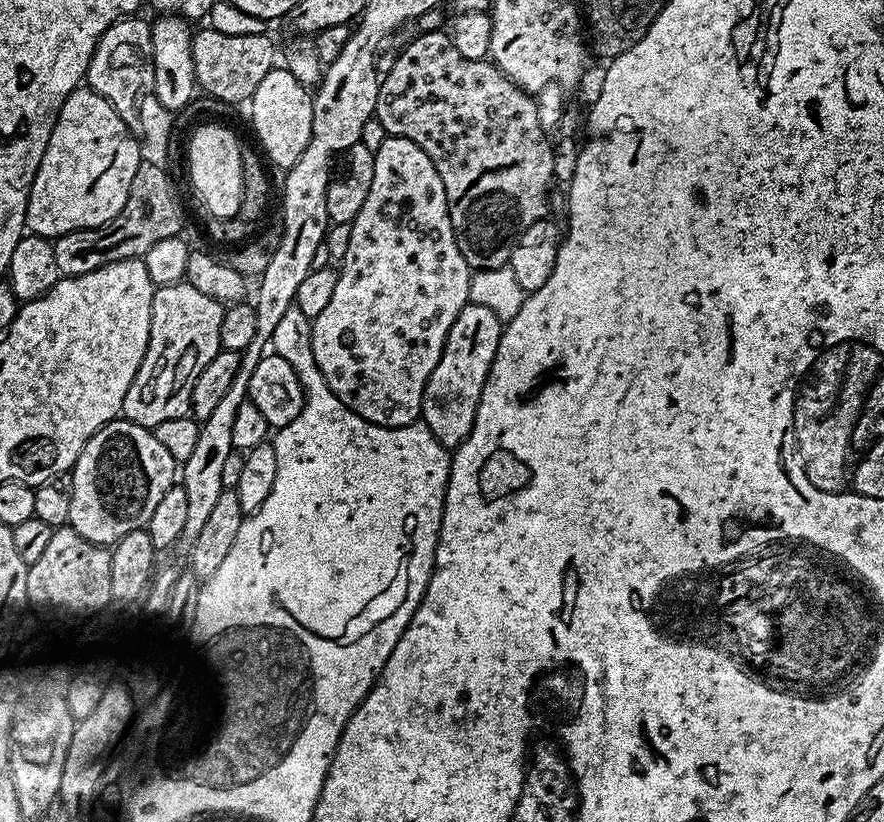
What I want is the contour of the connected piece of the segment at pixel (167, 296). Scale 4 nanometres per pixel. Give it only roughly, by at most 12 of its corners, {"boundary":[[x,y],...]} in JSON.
{"boundary":[[187,282],[152,293],[150,338],[123,419],[192,411],[225,305]]}

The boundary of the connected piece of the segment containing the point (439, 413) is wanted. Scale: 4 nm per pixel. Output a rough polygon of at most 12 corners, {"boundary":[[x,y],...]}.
{"boundary":[[472,303],[426,382],[422,423],[455,450],[474,426],[502,323]]}

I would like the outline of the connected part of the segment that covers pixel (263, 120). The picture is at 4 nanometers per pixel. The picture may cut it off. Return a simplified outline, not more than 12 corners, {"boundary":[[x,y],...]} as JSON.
{"boundary":[[287,68],[257,79],[259,147],[280,170],[310,142],[312,96]]}

